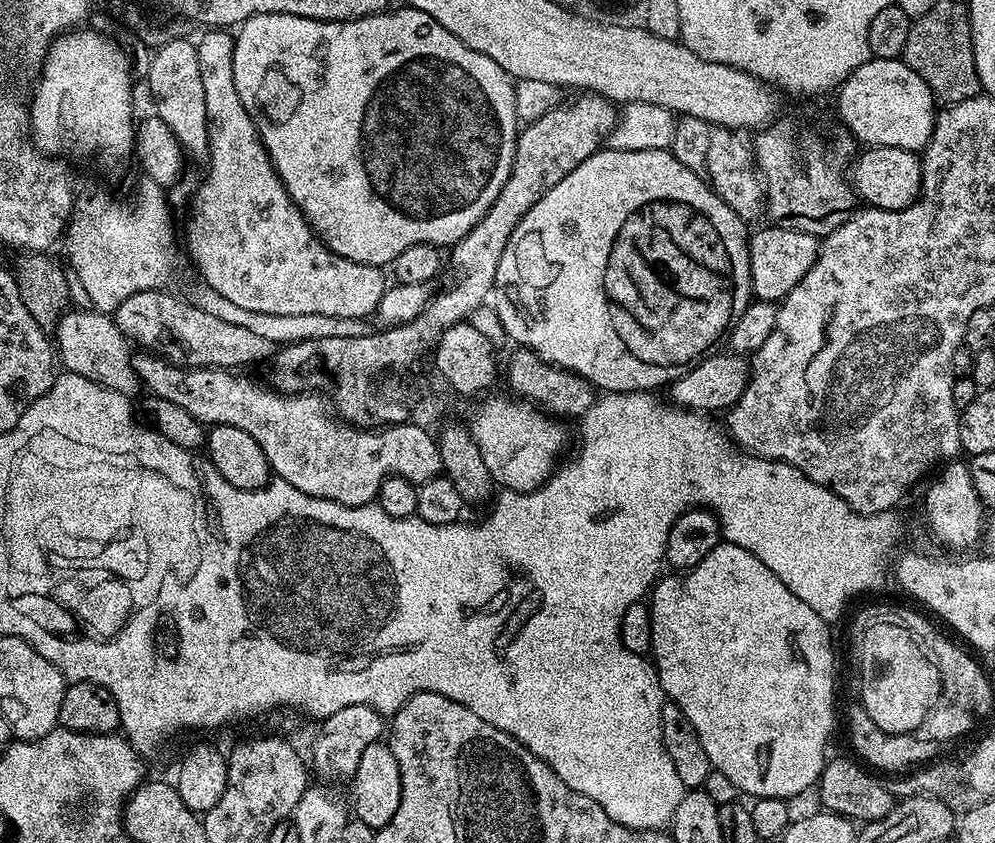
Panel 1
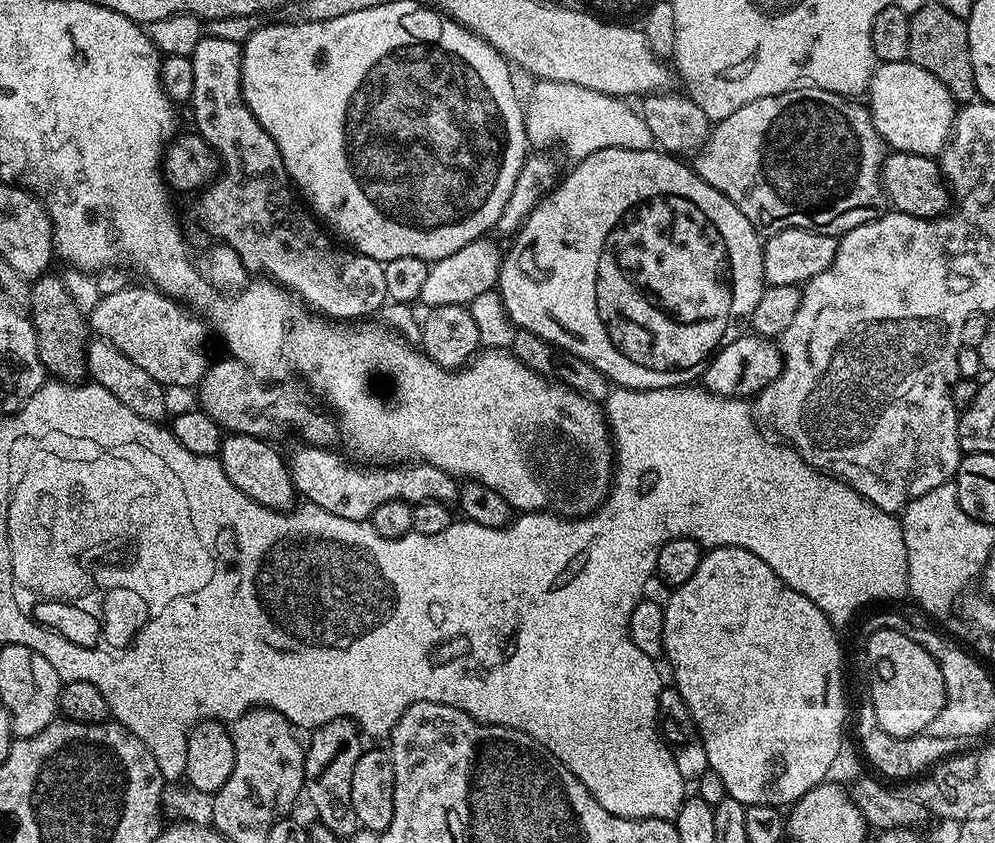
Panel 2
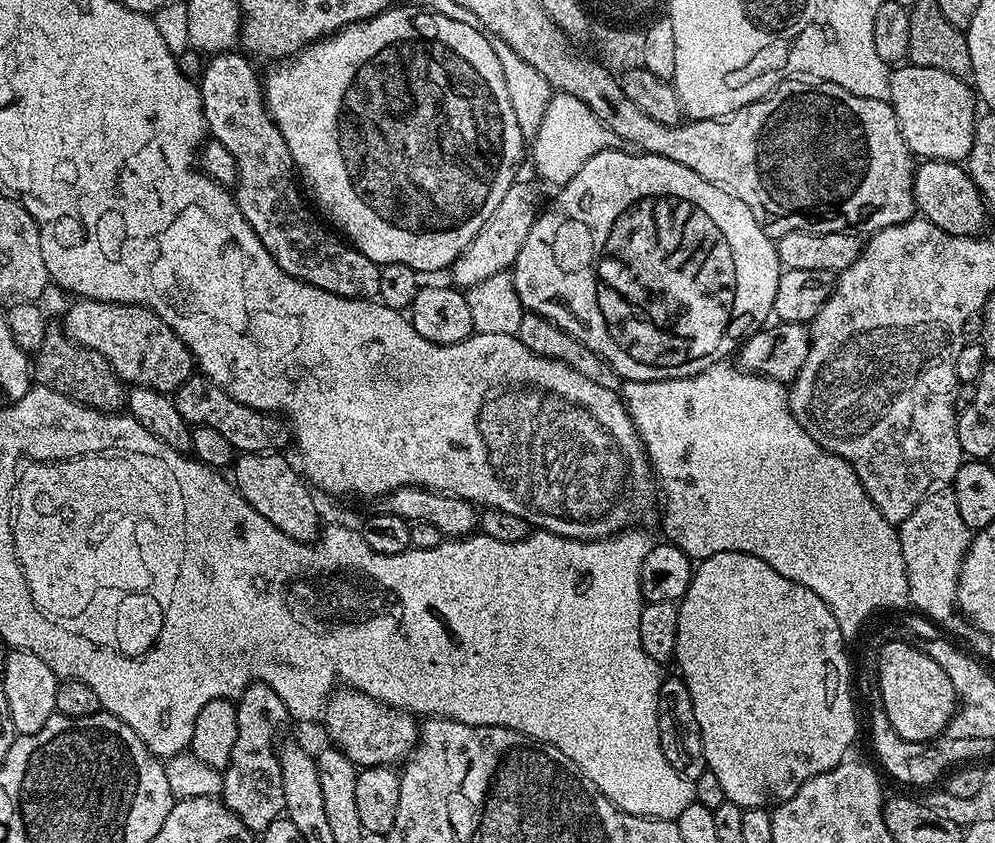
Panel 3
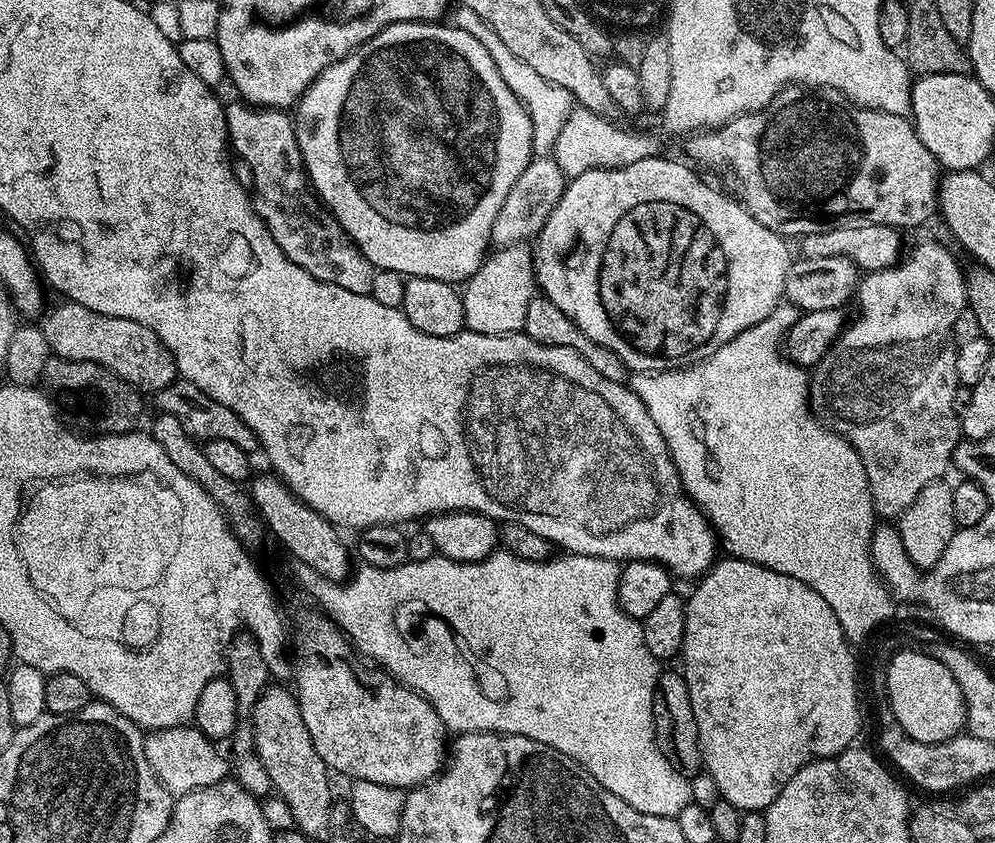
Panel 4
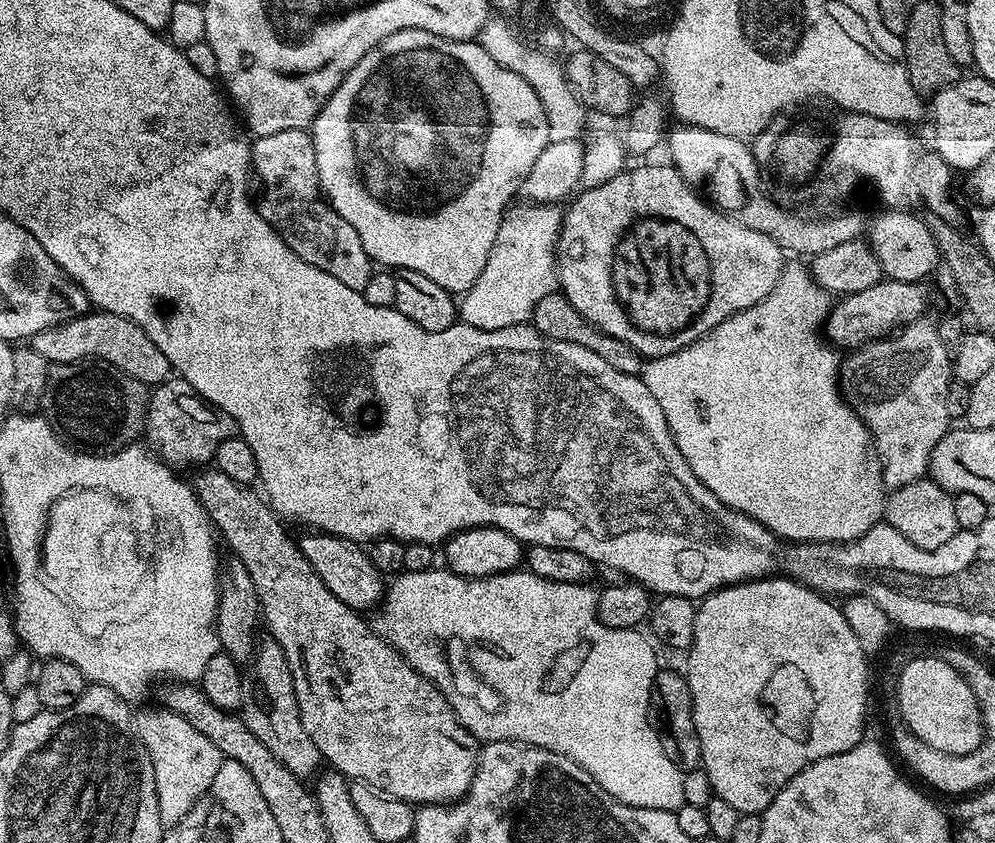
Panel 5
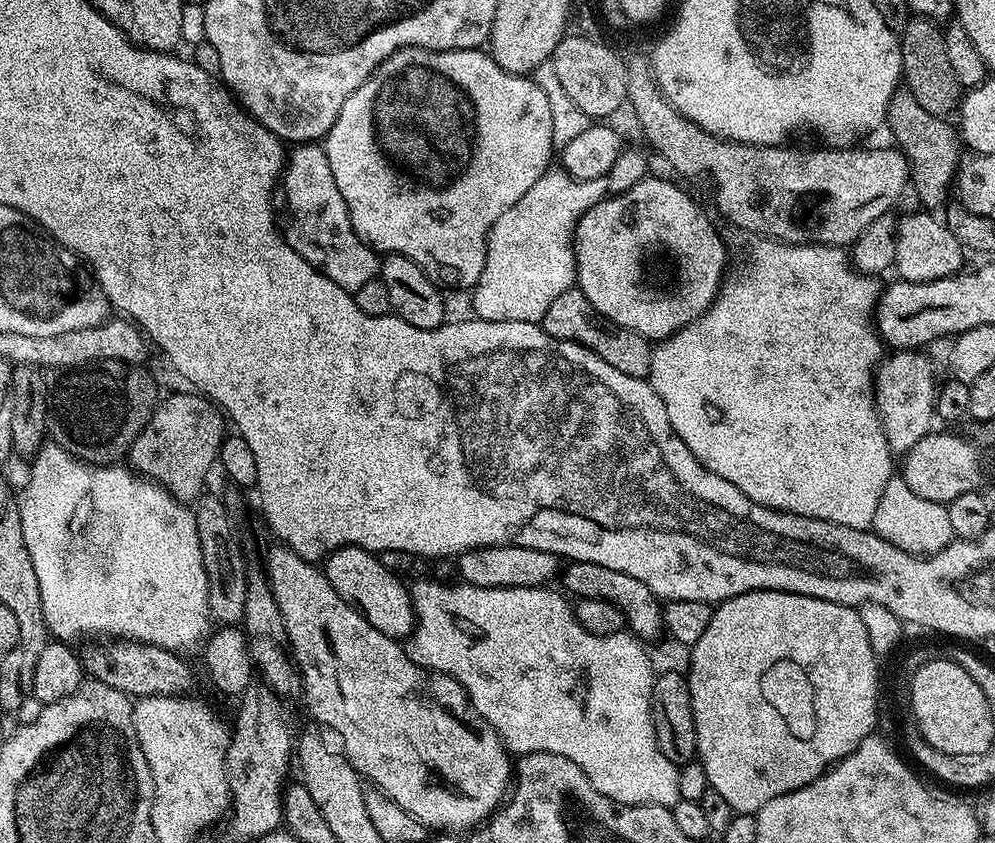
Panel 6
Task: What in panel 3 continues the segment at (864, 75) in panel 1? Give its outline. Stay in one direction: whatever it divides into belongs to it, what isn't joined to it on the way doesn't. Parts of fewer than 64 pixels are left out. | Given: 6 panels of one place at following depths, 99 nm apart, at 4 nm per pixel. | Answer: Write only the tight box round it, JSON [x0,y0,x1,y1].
[888,62,978,161]

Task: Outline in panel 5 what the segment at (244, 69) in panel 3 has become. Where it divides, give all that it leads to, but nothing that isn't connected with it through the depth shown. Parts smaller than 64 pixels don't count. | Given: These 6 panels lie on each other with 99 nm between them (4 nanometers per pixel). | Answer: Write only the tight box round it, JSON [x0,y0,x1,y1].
[251,130,374,292]

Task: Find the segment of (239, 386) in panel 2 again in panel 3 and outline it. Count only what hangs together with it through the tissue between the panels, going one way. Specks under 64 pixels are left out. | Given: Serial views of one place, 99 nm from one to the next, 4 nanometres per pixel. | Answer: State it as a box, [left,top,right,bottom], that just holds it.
[174,374,290,453]

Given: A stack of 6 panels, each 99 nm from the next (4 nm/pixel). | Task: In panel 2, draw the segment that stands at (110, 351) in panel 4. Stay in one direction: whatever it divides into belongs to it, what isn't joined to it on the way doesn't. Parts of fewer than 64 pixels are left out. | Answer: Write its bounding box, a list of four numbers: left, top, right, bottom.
[86,286,210,389]

